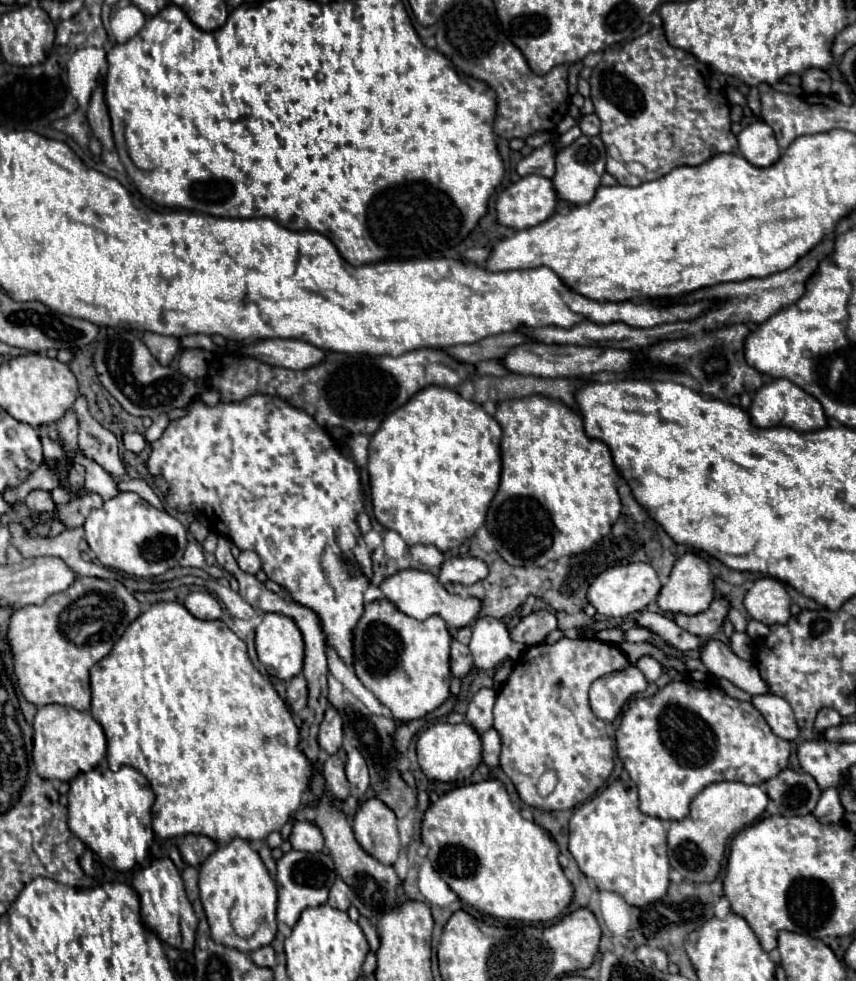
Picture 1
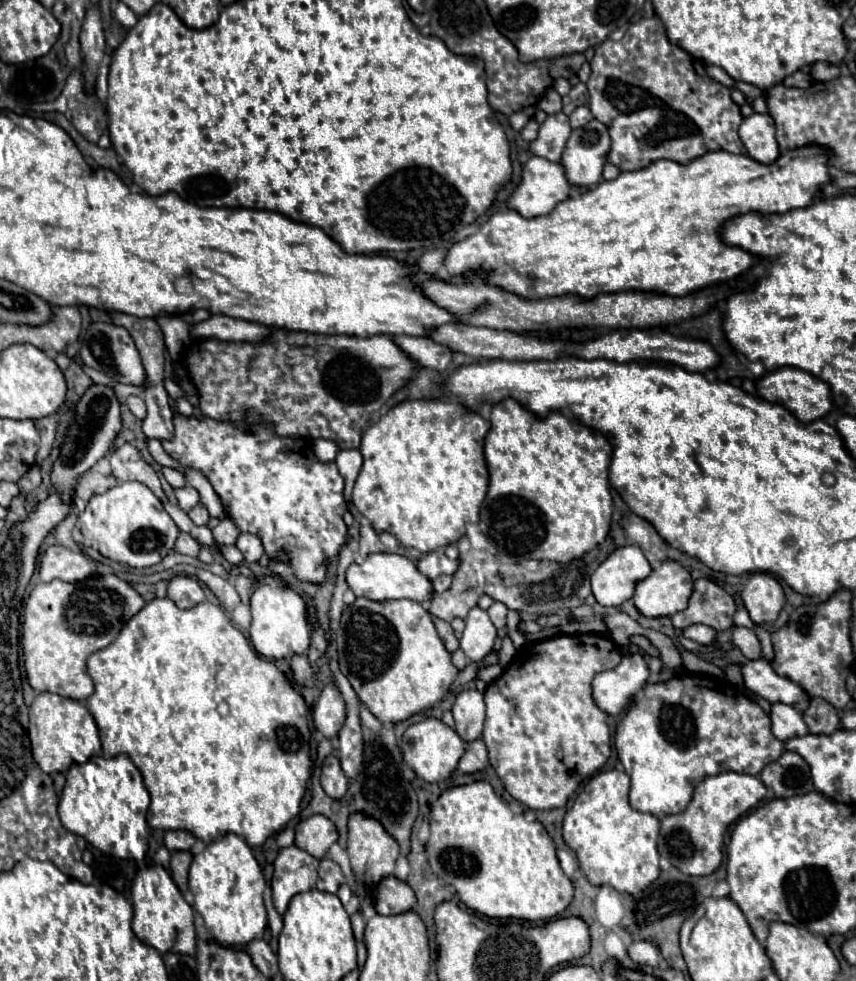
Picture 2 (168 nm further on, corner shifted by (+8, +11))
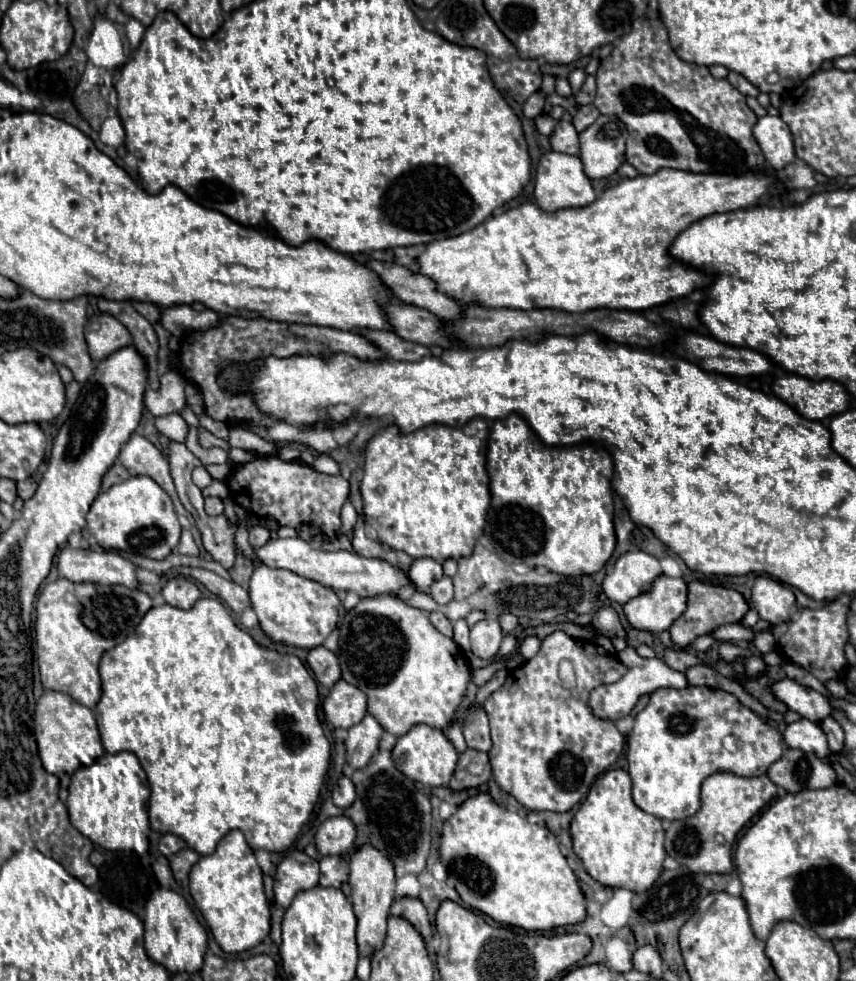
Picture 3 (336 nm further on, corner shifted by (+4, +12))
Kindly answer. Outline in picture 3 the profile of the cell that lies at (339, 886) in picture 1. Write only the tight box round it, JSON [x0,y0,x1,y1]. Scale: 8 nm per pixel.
[320,856,350,888]

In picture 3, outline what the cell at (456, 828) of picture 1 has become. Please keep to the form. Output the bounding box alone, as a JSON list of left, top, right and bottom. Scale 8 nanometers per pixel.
[440,794,586,932]

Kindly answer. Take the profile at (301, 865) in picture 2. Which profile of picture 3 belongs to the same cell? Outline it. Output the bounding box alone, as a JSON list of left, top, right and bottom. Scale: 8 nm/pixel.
[274,850,320,908]

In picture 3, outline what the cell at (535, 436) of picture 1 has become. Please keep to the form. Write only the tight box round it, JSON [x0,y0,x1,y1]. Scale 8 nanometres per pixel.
[484,414,616,576]

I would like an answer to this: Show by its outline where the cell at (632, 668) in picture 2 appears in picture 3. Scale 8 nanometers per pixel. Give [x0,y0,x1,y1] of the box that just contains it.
[588,646,688,722]

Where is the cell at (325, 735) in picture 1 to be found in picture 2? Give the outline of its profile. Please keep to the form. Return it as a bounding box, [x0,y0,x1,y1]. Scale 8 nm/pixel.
[312,685,346,739]

